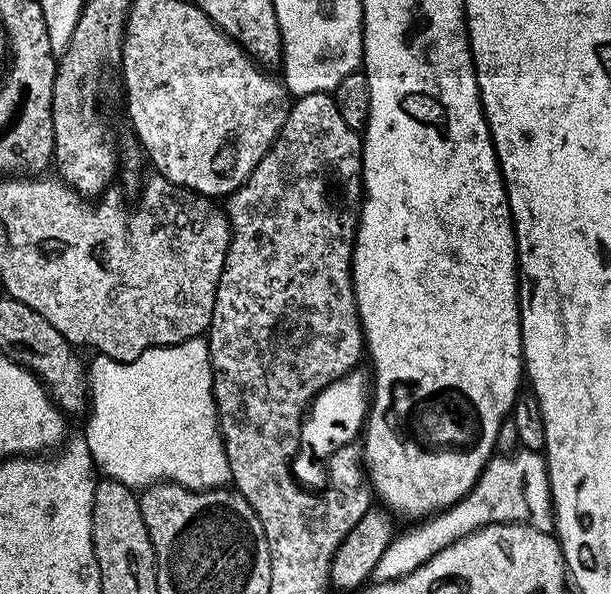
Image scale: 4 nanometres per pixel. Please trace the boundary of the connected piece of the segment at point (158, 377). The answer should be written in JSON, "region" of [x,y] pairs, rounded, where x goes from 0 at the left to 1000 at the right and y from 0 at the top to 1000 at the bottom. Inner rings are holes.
{"region":[[[319,569],[293,579],[277,579],[267,586],[244,586],[236,589],[236,596],[229,596],[229,603],[208,613],[175,599],[155,598],[152,604],[154,608],[146,608],[144,613],[144,699],[139,702],[142,707],[137,732],[144,744],[144,758],[151,761],[151,778],[172,806],[188,808],[221,825],[239,825],[260,811],[293,815],[313,825],[368,822],[378,813],[373,771],[363,749],[363,731],[357,724],[357,687],[350,682],[350,631],[344,614],[344,581],[336,571]],[[165,761],[182,761],[183,766],[193,768],[195,781],[178,781],[177,776],[167,774]]]}

